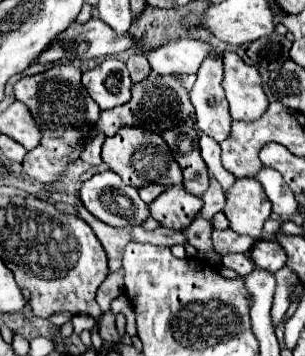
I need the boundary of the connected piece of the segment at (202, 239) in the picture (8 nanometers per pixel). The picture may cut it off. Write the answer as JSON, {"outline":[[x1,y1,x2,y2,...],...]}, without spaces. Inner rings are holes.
{"outline":[[196,215,194,221,184,229,184,235,192,247,204,251,210,257,210,263,220,265,220,255,214,255,210,247,210,235,212,235,210,219,202,219,200,215]]}

